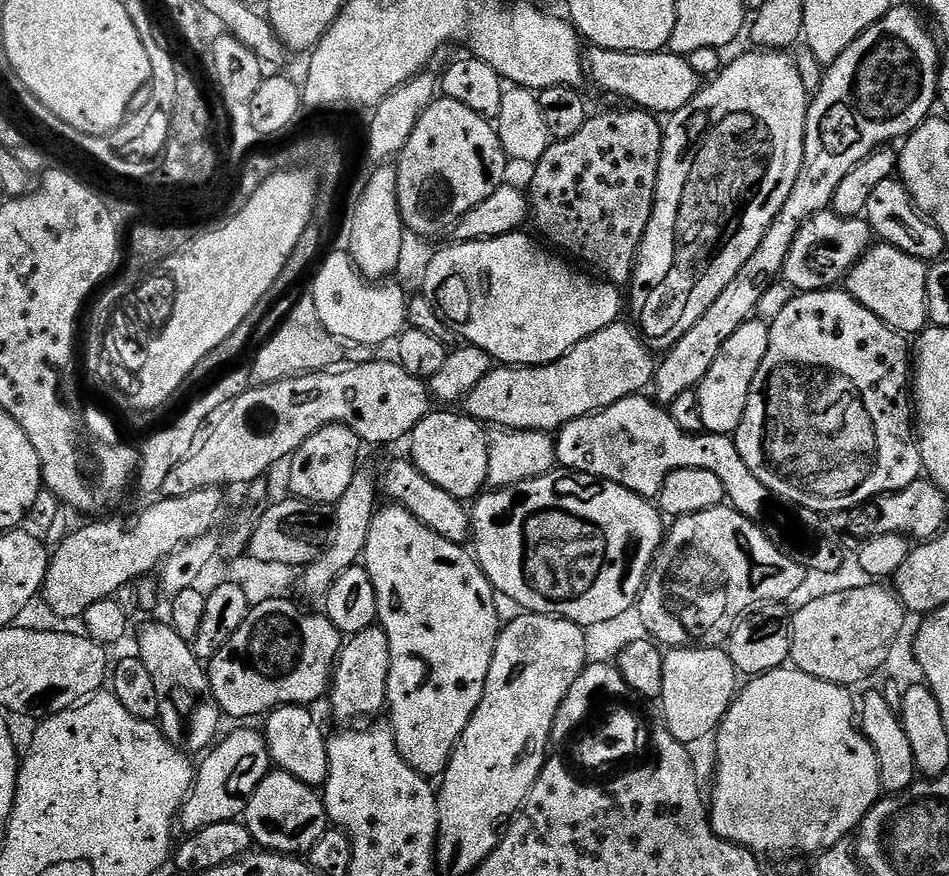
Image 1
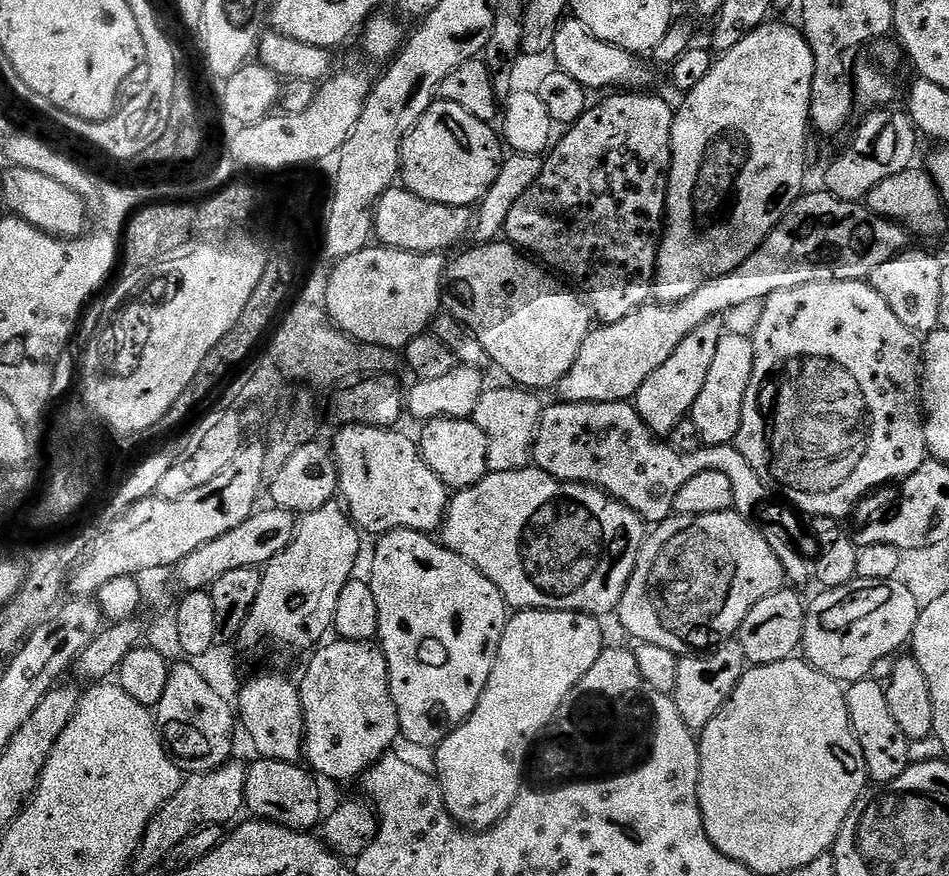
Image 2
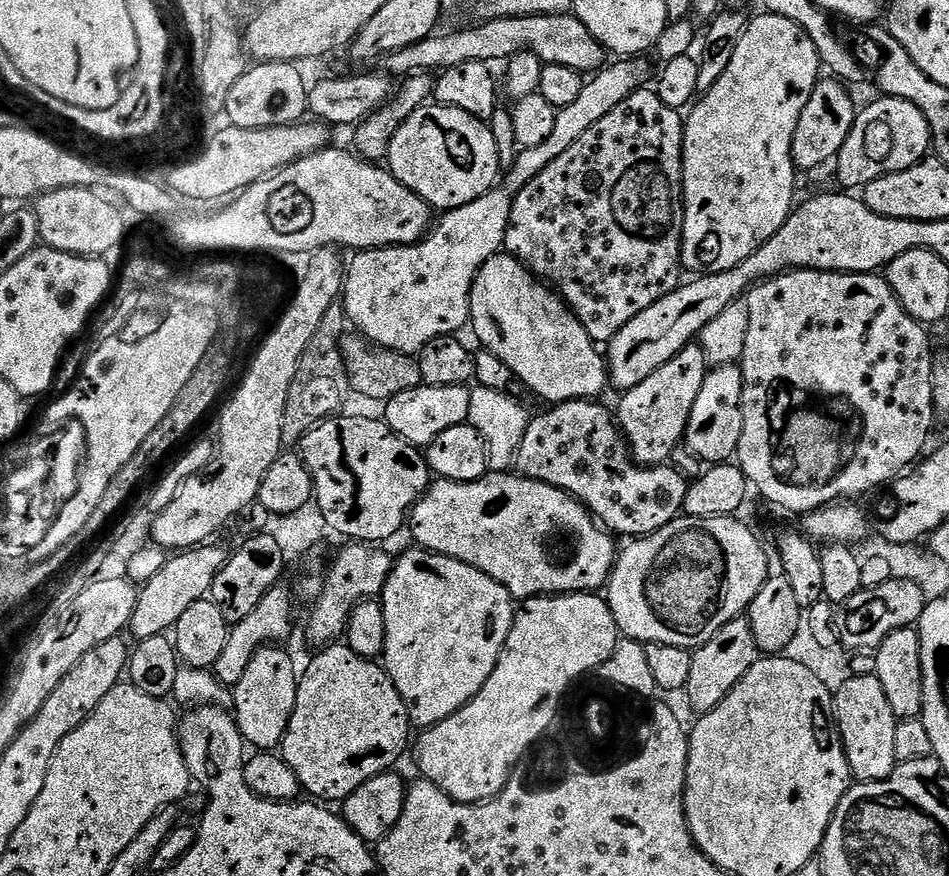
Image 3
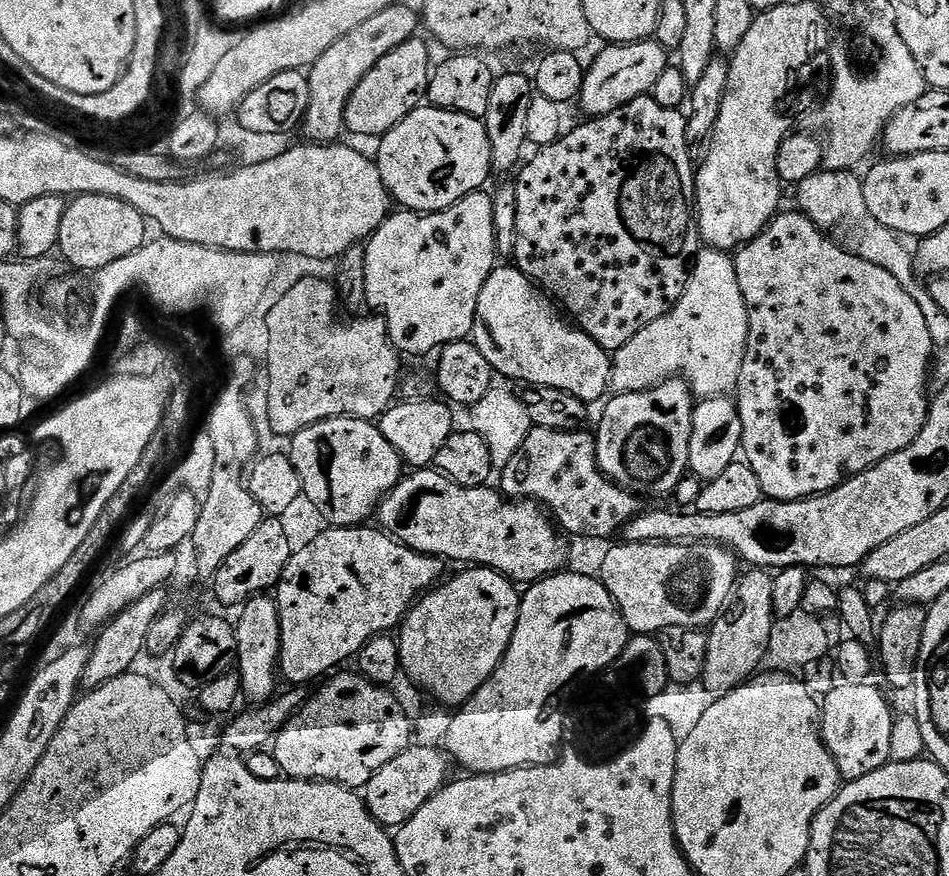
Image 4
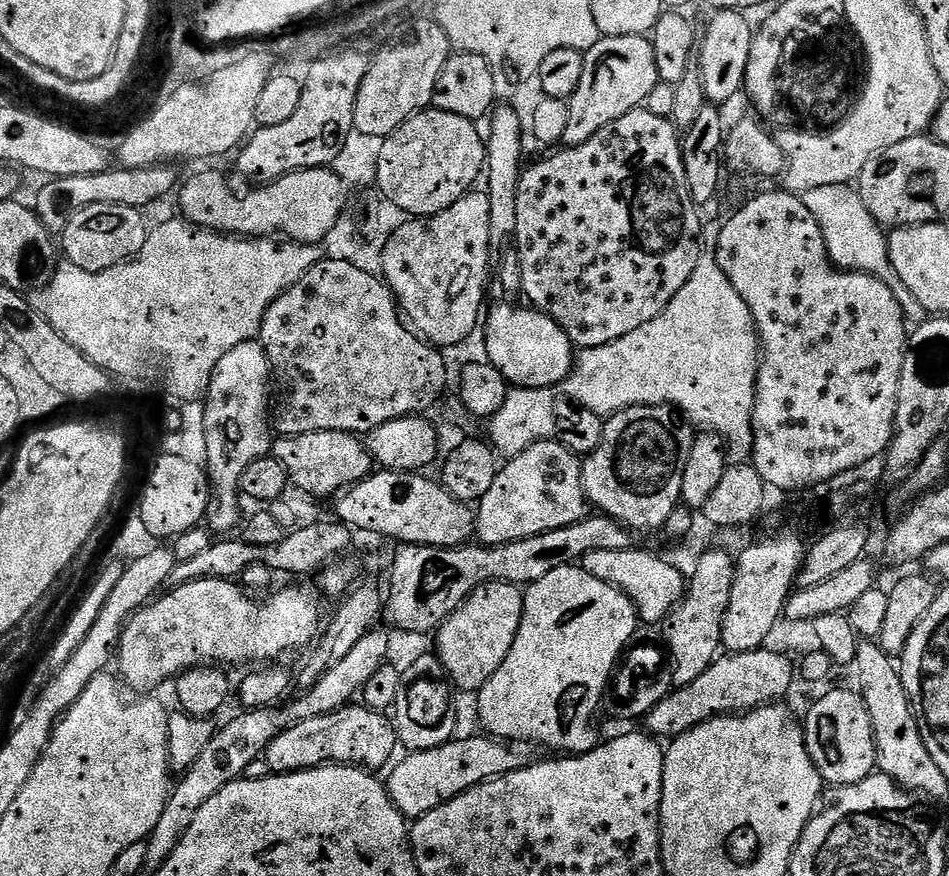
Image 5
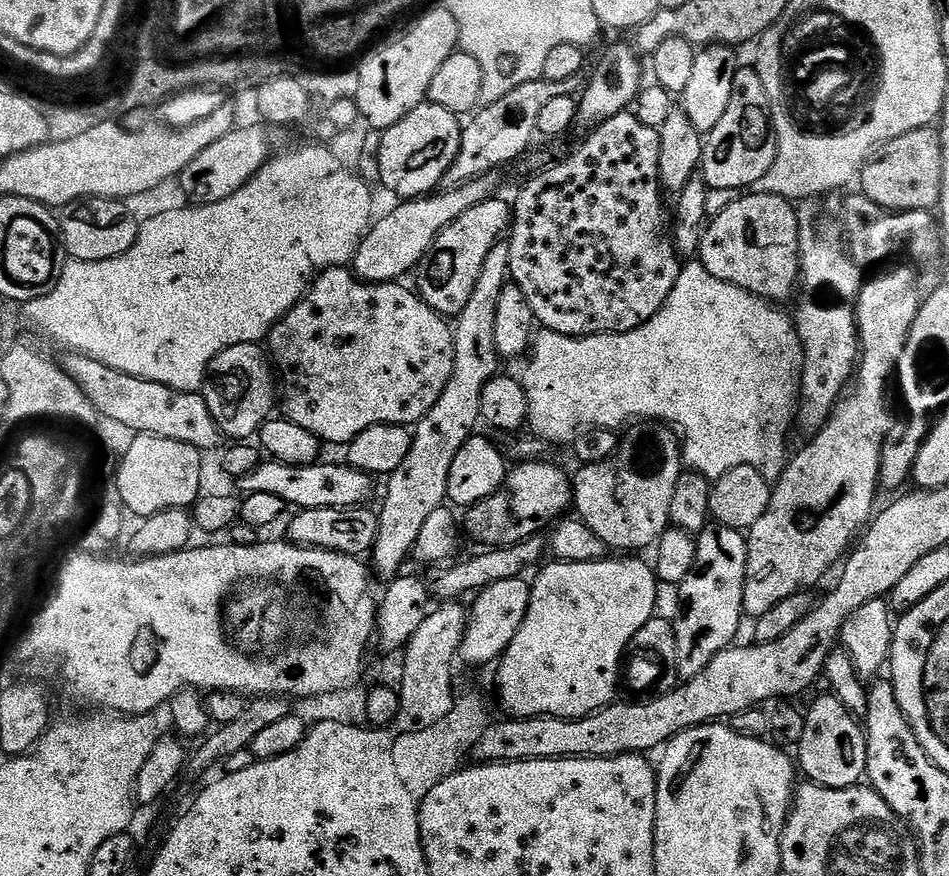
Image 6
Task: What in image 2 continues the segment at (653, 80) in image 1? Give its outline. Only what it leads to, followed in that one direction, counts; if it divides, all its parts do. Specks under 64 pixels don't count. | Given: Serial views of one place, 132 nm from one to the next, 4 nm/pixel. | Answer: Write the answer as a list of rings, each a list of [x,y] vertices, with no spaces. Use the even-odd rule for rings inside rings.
[[[565,18],[560,21],[558,30],[554,34],[554,46],[550,53],[551,59],[556,59],[555,67],[559,71],[570,74],[570,78],[574,78],[574,82],[578,82],[582,87],[595,90],[595,88],[612,88],[608,90],[640,90],[652,80],[653,69],[647,63],[643,64],[643,59],[638,58],[637,53],[627,52],[618,46],[614,46],[610,42],[602,42],[602,38],[598,38],[594,34],[590,34],[590,30],[586,30],[586,26],[582,26],[582,22],[575,18]]]

